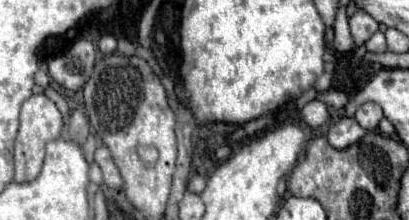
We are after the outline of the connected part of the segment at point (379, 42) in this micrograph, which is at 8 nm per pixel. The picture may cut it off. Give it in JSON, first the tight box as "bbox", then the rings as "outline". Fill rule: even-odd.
{"bbox":[366,33,386,53],"outline":[[[374,33],[368,41],[366,41],[366,49],[372,53],[384,53],[386,51],[386,37],[384,33]]]}

